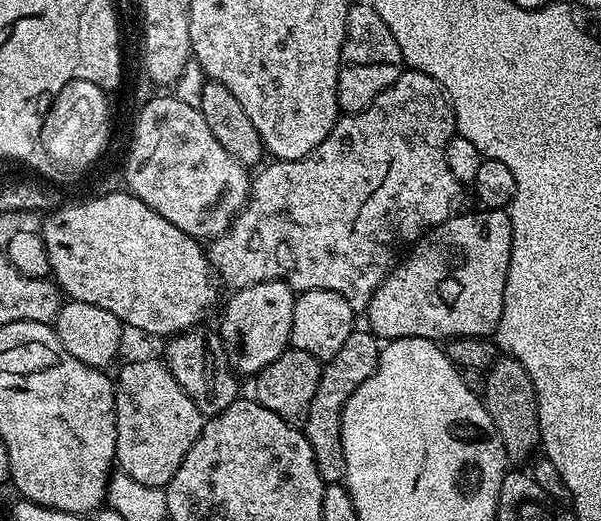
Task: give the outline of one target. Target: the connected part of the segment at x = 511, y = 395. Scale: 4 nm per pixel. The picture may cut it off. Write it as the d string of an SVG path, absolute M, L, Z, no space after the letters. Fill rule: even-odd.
M503 355L495 359L485 376L486 389L481 389L480 392L482 403L486 405L488 414L504 442L507 457L511 461L526 459L529 461L535 455L533 452L539 451L542 435L540 434L538 399L528 370L524 370L520 362L516 362L508 355Z

